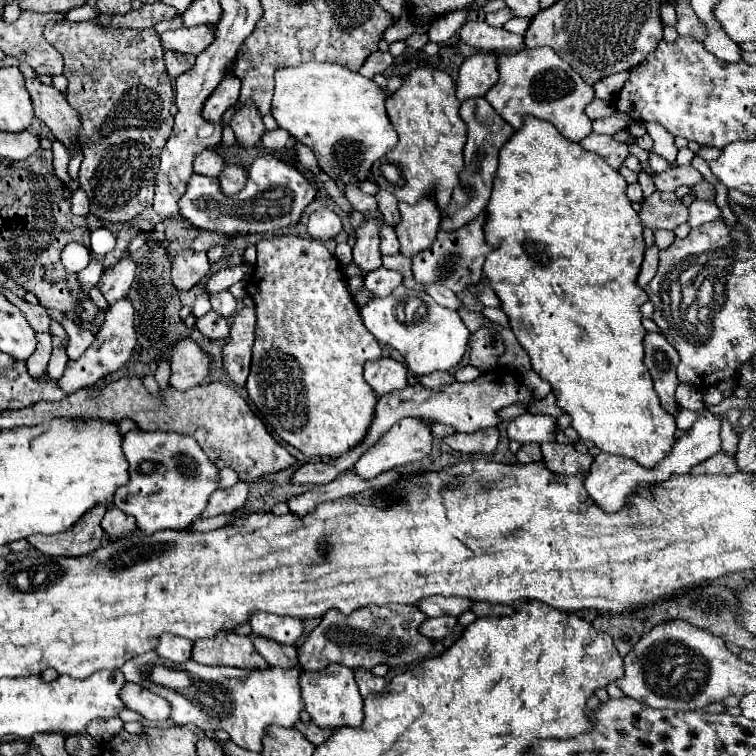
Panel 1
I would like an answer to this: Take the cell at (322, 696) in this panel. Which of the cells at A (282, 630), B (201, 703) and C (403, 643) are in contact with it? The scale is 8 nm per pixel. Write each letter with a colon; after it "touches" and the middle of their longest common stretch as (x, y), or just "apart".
A: apart
B: touches (300, 691)
C: touches (327, 666)

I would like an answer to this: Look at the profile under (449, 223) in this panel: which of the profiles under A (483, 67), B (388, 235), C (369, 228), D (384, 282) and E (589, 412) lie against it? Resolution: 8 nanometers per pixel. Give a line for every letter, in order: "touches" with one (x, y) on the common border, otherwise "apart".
A: touches (471, 98)
B: apart
C: apart
D: apart
E: touches (497, 168)

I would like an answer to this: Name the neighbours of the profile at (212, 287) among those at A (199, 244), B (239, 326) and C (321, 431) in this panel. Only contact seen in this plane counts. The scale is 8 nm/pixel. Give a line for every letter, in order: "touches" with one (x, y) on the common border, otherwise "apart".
A: apart
B: apart
C: touches (250, 273)

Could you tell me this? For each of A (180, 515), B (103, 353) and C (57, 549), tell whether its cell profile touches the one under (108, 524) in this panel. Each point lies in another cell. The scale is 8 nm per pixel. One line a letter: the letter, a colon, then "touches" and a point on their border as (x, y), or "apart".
A: touches (128, 514)
B: apart
C: touches (101, 520)

